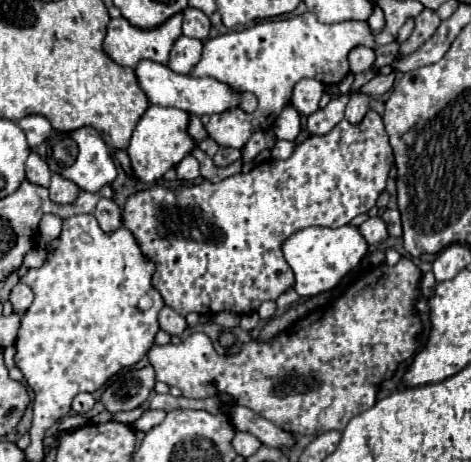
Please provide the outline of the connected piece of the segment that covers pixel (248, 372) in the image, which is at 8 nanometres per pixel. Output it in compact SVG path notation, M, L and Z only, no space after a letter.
M400 258L396 266L388 266L384 262L362 274L330 306L308 314L268 342L250 340L240 346L240 352L218 356L212 340L206 334L196 332L180 344L154 344L148 350L148 358L156 370L156 380L180 388L184 398L228 394L236 398L236 404L254 410L258 416L274 422L278 428L290 434L318 436L326 430L342 432L354 414L374 406L380 384L394 376L398 364L410 360L418 352L418 336L424 332L424 324L414 310L416 302L422 298L418 288L420 276L420 268L408 258Z

